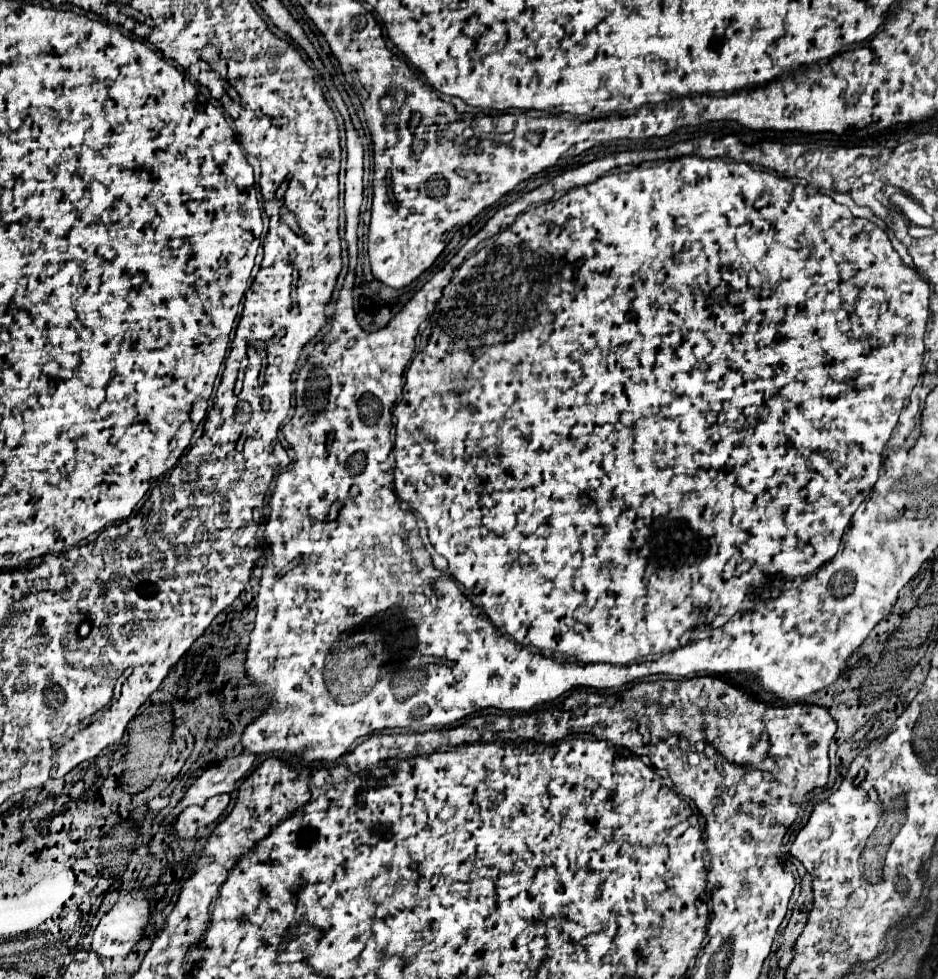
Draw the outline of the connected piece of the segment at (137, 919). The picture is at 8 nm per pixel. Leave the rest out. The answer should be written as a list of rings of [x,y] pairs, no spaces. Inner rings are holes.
[[[155,888],[137,890],[129,896],[119,898],[117,904],[101,918],[99,926],[95,928],[95,932],[93,932],[93,950],[101,958],[117,958],[117,956],[125,958],[145,934],[145,928],[149,924],[149,912],[151,912],[153,898],[155,898]]]

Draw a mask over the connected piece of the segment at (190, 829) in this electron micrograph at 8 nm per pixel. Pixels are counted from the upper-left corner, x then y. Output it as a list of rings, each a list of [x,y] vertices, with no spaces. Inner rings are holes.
[[[229,794],[209,798],[203,808],[189,806],[179,816],[179,820],[177,820],[175,828],[173,828],[173,834],[179,836],[179,838],[195,838],[197,830],[201,826],[209,826],[211,822],[215,822],[225,812],[227,804],[229,804]]]

